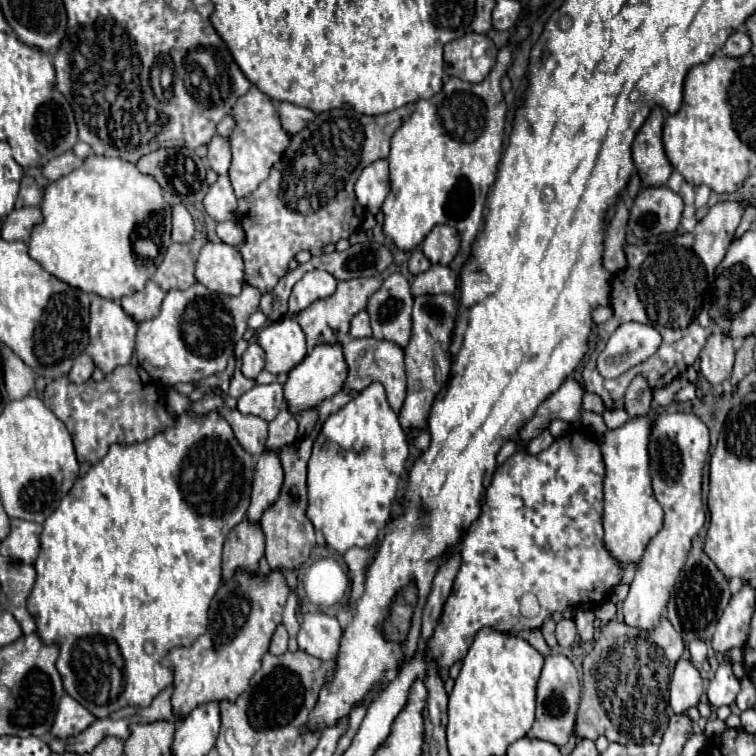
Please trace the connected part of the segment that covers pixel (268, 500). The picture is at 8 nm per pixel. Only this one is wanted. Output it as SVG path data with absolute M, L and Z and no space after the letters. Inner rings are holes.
M267 450L255 462L255 482L249 504L249 520L259 522L263 510L267 510L275 498L279 496L283 484L283 468L279 462L279 454L267 454Z

